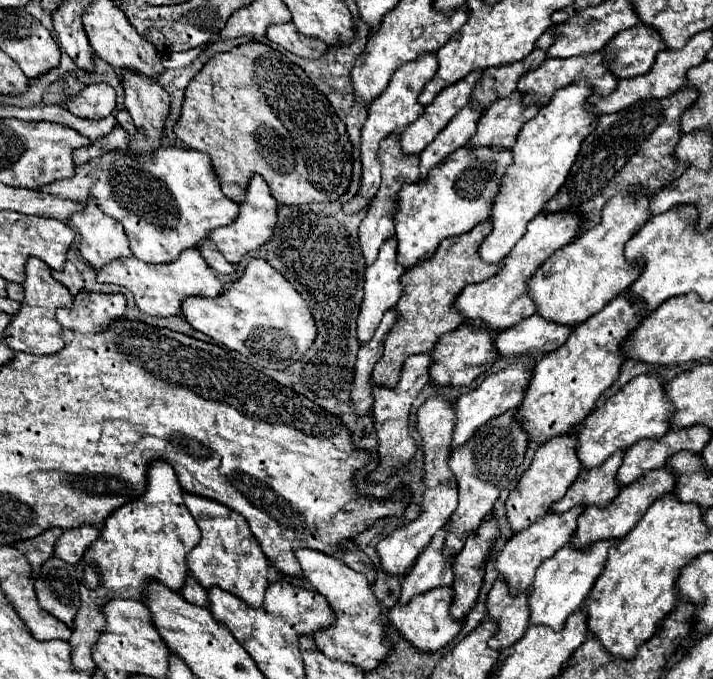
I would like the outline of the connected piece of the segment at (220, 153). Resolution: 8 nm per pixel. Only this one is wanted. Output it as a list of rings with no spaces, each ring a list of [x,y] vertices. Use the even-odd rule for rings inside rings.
[[[253,41],[239,45],[229,53],[215,55],[203,67],[203,71],[187,85],[185,105],[179,123],[175,125],[175,135],[185,147],[211,155],[213,169],[221,179],[221,189],[235,203],[243,203],[253,175],[261,175],[267,181],[279,205],[329,203],[337,201],[349,189],[353,157],[345,123],[337,117],[327,97],[315,89],[307,73],[299,65],[295,67],[293,63],[287,63],[283,53],[271,49],[265,43]],[[267,95],[277,95],[279,115],[271,107]]]

